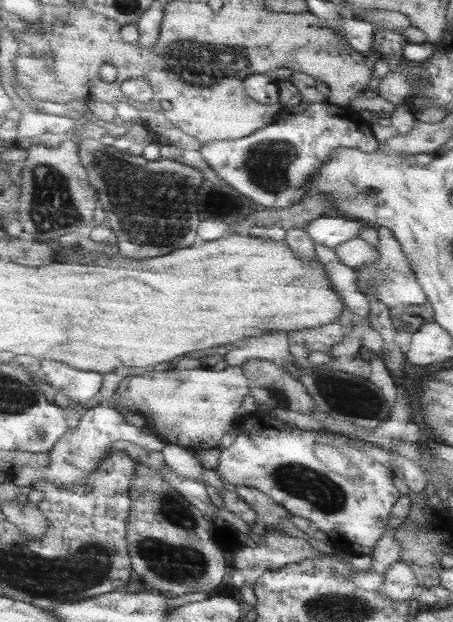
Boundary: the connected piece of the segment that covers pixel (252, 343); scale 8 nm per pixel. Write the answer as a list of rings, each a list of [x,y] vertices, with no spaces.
[[[282,332],[250,337],[242,343],[233,345],[225,354],[225,361],[232,367],[240,367],[244,362],[251,359],[277,363],[278,361],[295,363],[296,359],[288,351],[290,344],[288,334]]]

